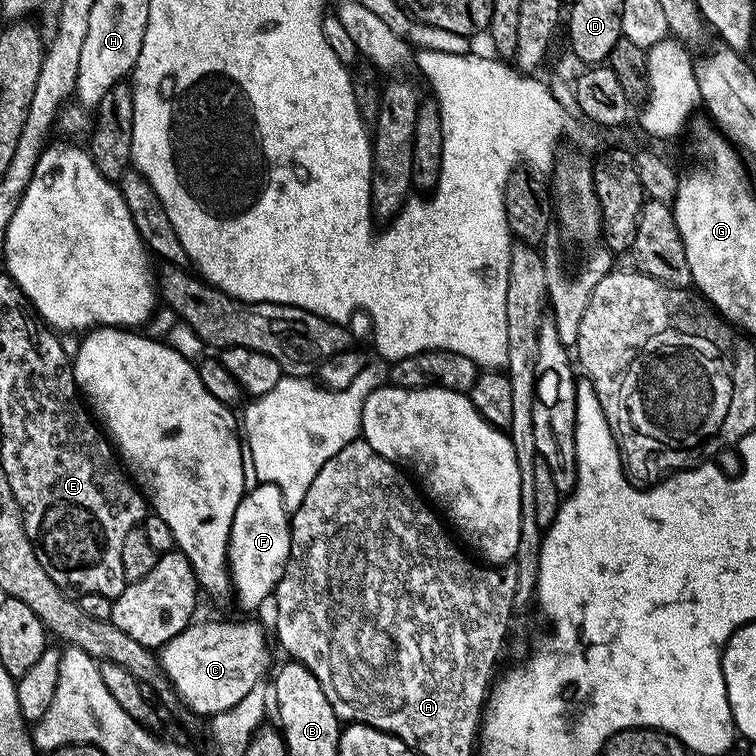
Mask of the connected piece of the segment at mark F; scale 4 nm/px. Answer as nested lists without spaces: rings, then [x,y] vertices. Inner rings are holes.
[[[257,483],[255,487],[249,487],[245,491],[244,496],[238,502],[238,510],[234,510],[234,522],[228,543],[228,570],[232,574],[234,600],[250,610],[256,610],[264,598],[275,593],[276,584],[282,578],[288,565],[292,541],[290,513],[284,505],[282,490],[276,485],[265,483]]]

